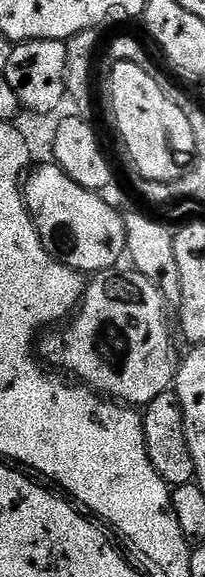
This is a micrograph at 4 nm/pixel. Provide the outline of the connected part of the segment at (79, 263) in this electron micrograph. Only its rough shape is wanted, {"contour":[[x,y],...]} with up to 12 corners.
{"contour":[[47,163],[25,178],[48,255],[113,270],[123,216]]}

